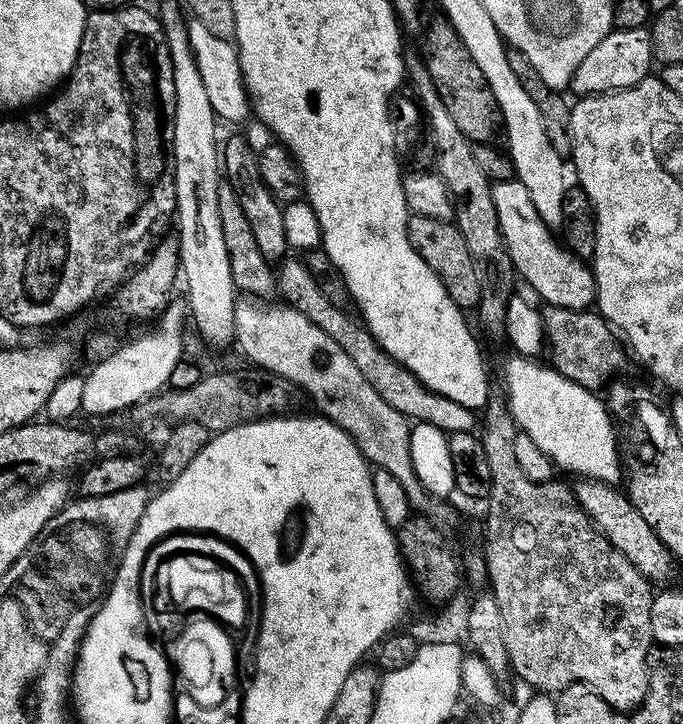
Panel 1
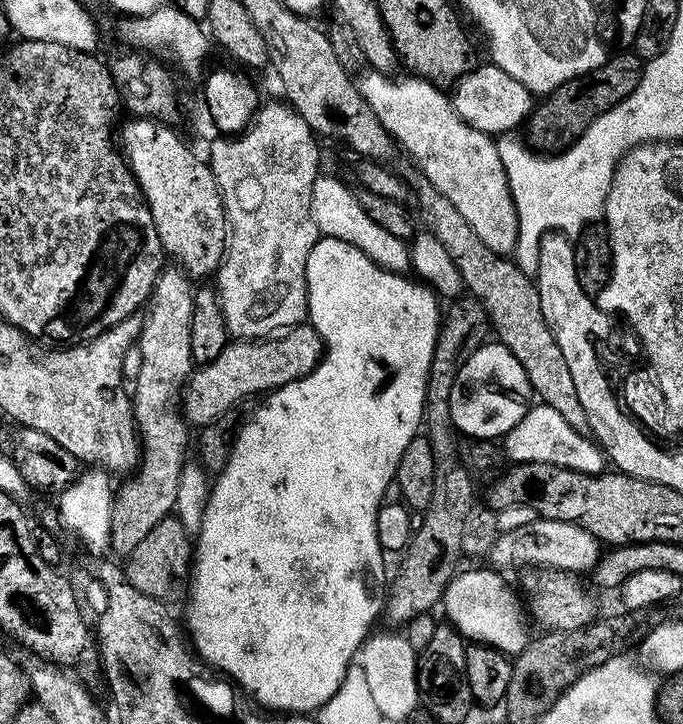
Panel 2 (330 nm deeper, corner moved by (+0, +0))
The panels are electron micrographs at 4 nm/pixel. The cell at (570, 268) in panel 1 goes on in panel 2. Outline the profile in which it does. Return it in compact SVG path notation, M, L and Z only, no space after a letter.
M375 70L365 73L358 80L360 97L374 110L385 132L399 147L404 147L420 175L450 198L454 210L466 218L470 230L486 242L488 249L497 254L511 253L518 238L518 214L496 149L497 141L467 124L454 111L449 97L428 80L411 74L395 80L395 75Z

